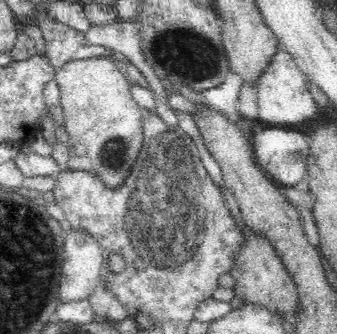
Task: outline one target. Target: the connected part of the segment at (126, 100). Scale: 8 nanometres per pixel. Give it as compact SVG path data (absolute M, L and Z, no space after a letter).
M90 57L68 61L56 71L56 82L60 89L60 106L64 117L66 132L69 135L69 157L67 169L83 170L93 173L102 184L117 189L129 177L131 166L136 162L143 143L142 109L131 93L129 78L117 68L112 59Z

